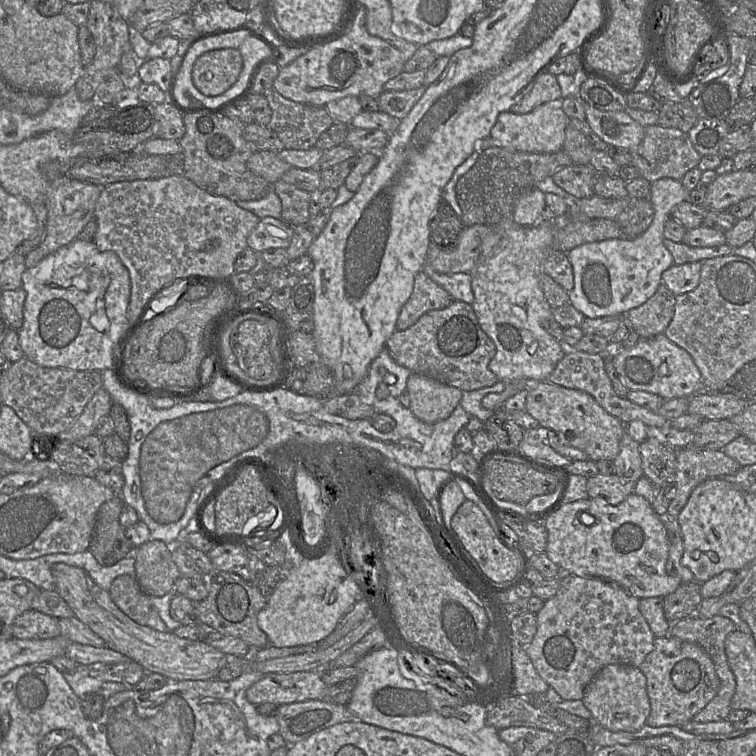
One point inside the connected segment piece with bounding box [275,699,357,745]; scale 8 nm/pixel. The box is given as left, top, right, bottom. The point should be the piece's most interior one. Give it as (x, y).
(297, 721)

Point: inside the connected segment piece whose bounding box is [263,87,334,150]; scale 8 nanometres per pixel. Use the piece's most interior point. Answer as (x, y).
(298, 125)

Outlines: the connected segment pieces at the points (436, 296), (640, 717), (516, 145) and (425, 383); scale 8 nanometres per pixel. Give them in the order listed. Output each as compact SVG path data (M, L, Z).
M421 270L415 277L410 298L401 308L396 329L403 331L411 327L426 312L444 309L452 301L450 294Z
M609 664L586 686L582 698L596 723L610 731L637 731L647 721L650 701L646 690L646 677L638 667Z
M562 99L550 101L536 107L529 113L501 112L492 127L489 138L493 145L526 153L556 153L563 149L565 130L569 117L562 109Z
M416 373L409 376L406 390L410 396L409 409L426 424L447 419L460 404L463 394L458 388Z

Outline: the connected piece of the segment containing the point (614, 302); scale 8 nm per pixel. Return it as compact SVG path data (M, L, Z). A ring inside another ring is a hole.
M661 178L651 182L649 201L654 209L650 227L634 238L608 239L586 243L571 249L567 255L572 265L574 287L569 302L586 318L626 315L657 291L662 273L674 264L673 256L664 245L664 227L672 217L673 208L687 200L687 191L681 180Z

